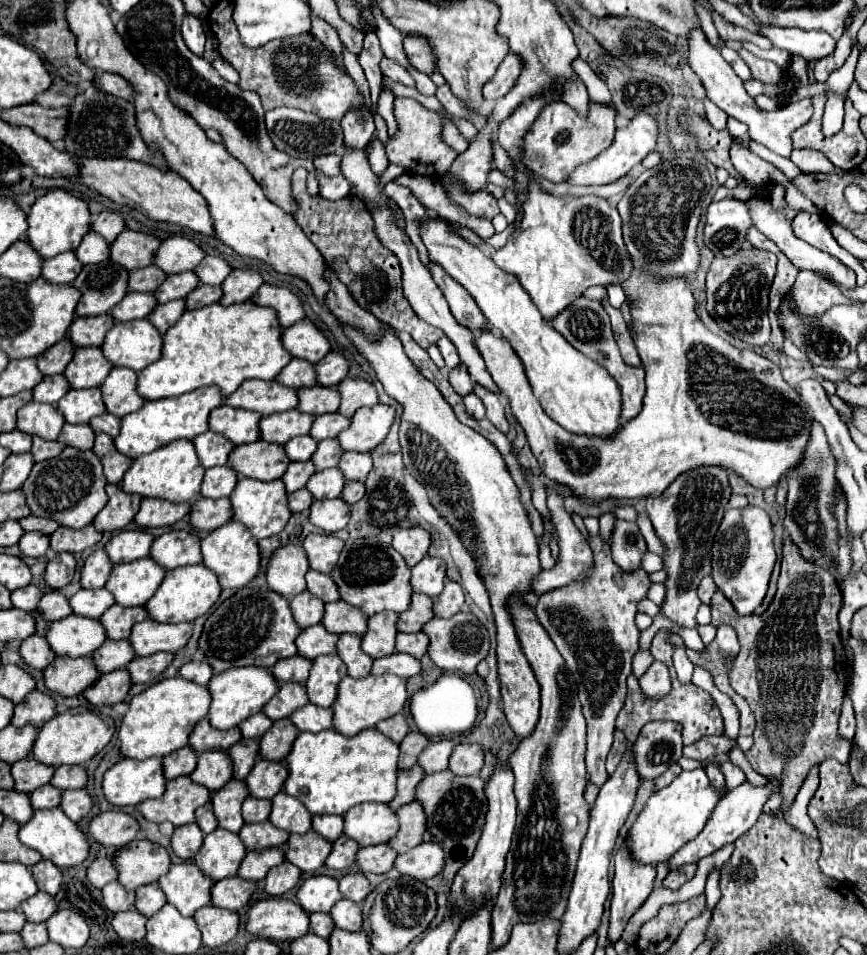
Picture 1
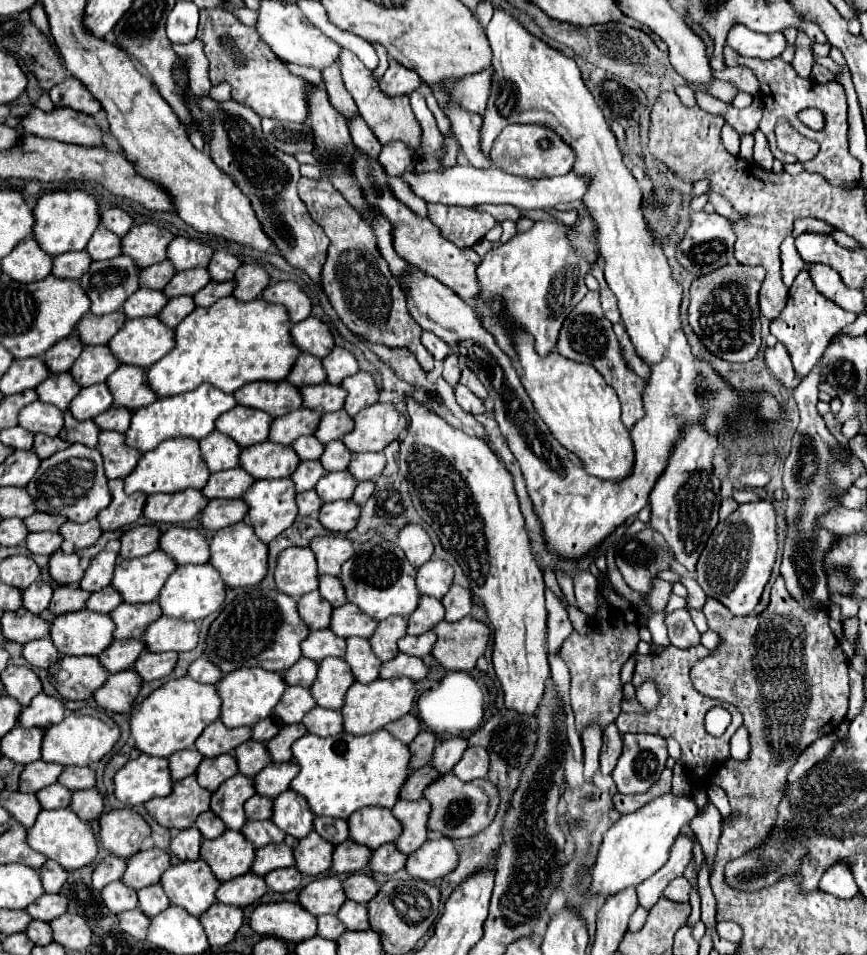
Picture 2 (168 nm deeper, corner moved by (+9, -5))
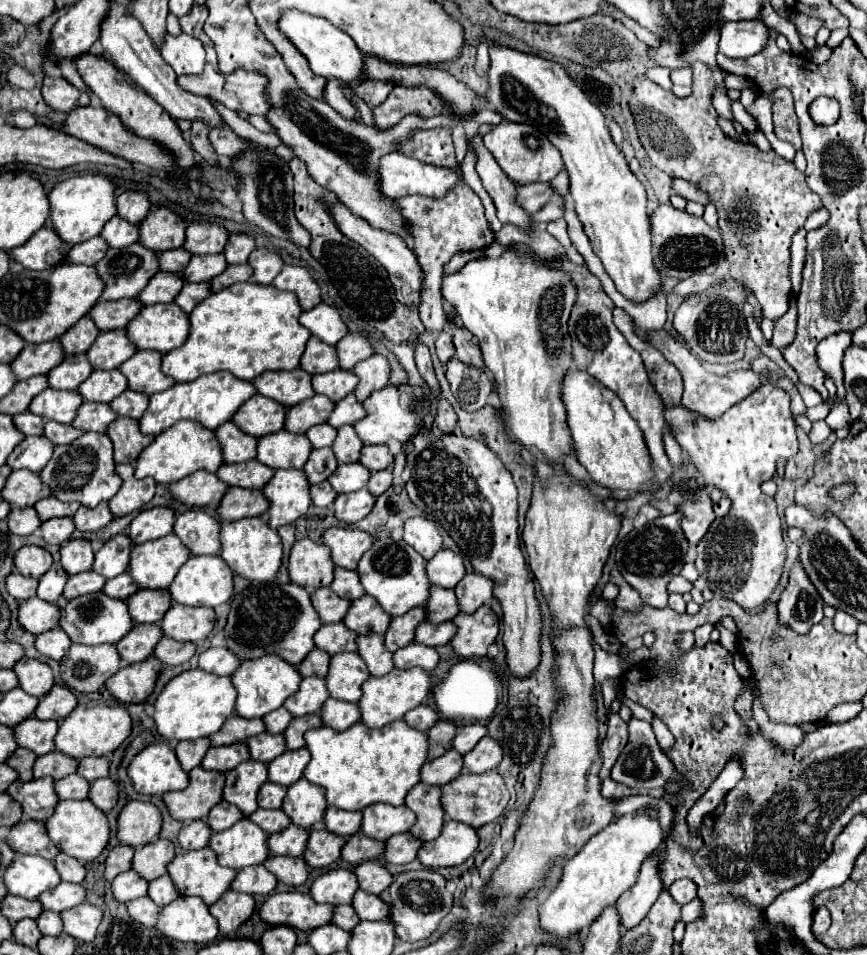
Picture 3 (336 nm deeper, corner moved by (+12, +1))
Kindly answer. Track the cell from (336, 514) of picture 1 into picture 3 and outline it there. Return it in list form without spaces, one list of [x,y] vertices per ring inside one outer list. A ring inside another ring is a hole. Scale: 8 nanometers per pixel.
[[[362,488],[360,492],[338,494],[332,506],[334,506],[336,520],[340,520],[344,524],[356,524],[372,510],[374,496],[366,488]]]

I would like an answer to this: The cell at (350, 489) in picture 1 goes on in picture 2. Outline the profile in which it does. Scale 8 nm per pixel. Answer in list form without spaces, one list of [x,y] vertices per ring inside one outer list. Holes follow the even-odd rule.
[[[373,480],[359,482],[357,488],[355,488],[355,494],[353,494],[353,500],[363,506],[363,504],[369,500],[369,496],[373,494],[373,490],[375,490],[375,482],[373,482]]]

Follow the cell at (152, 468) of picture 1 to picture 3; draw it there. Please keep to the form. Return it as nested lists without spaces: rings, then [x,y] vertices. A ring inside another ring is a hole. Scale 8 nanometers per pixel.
[[[180,420],[180,424],[168,428],[168,432],[156,436],[154,442],[138,456],[134,476],[136,478],[150,476],[156,480],[156,484],[172,484],[182,480],[184,476],[190,476],[196,470],[216,472],[220,464],[222,464],[222,454],[214,438],[214,432],[196,422]]]

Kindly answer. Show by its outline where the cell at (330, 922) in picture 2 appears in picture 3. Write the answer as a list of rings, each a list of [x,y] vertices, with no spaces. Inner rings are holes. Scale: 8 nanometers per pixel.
[[[336,906],[334,908],[334,914],[332,914],[332,924],[344,928],[344,930],[352,930],[356,924],[360,922],[360,918],[356,916],[354,908],[352,906]]]

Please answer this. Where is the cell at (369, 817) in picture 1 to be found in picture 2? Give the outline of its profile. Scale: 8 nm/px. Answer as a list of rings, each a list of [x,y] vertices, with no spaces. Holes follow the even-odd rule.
[[[363,808],[349,818],[349,838],[377,850],[387,842],[395,842],[403,832],[401,822],[391,810],[383,808]]]

